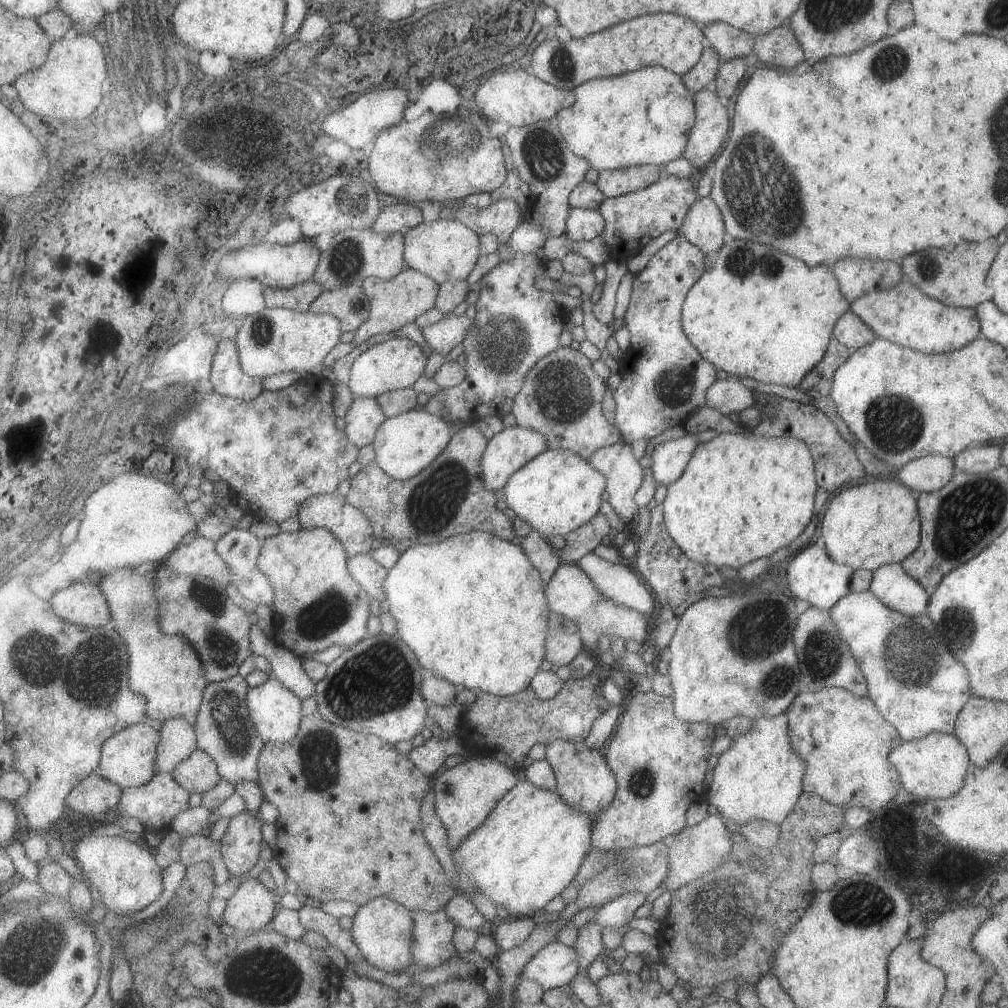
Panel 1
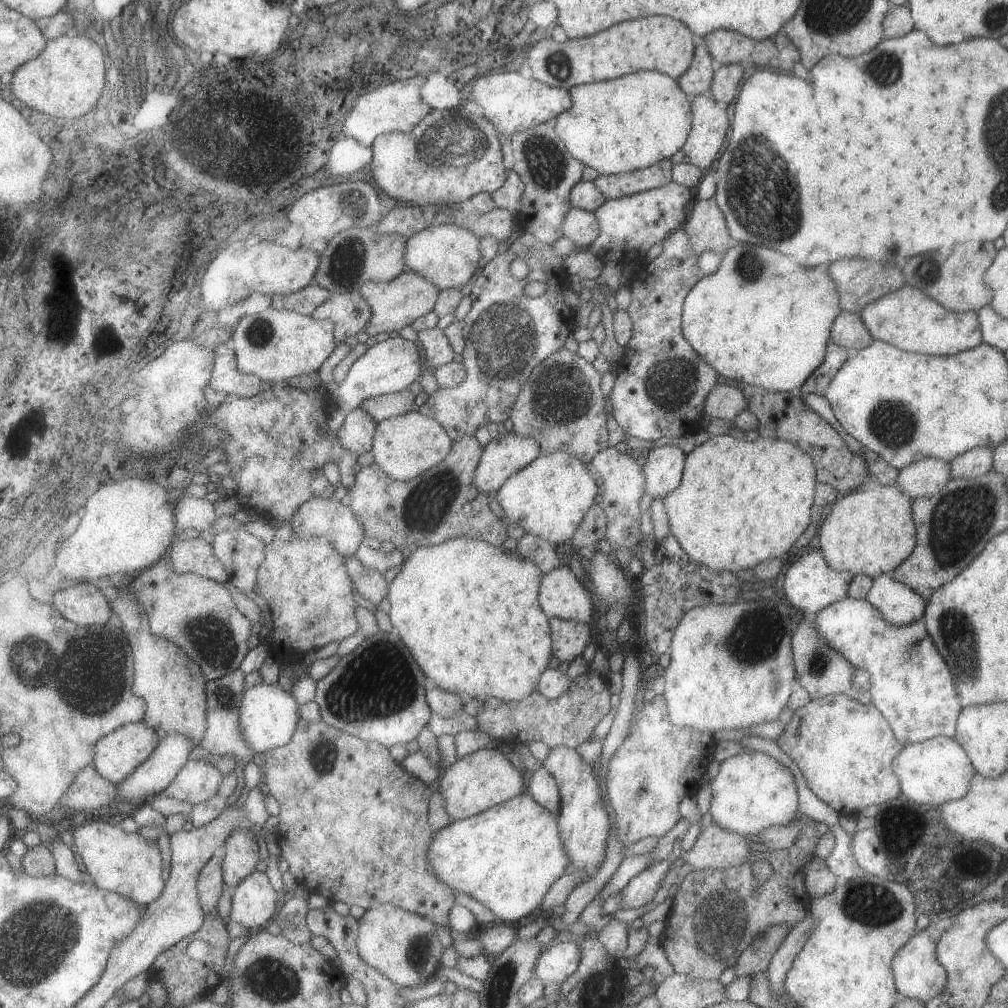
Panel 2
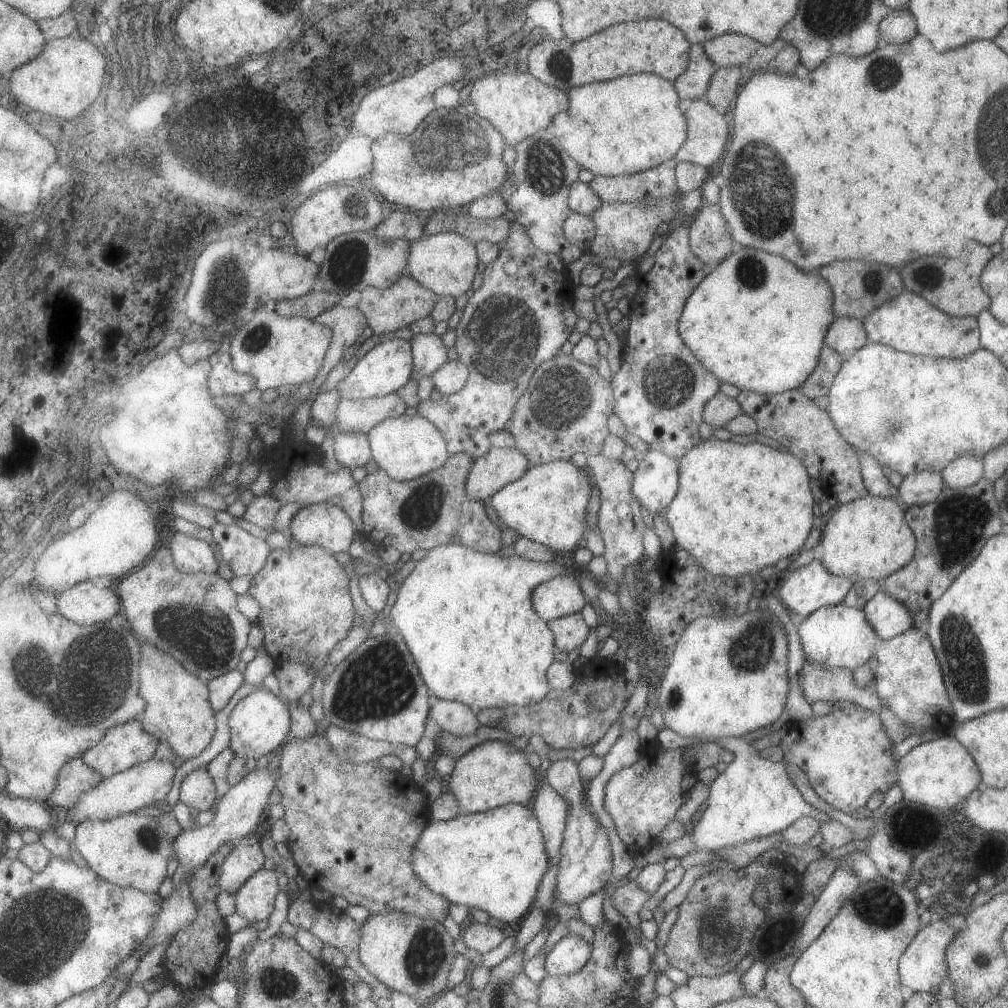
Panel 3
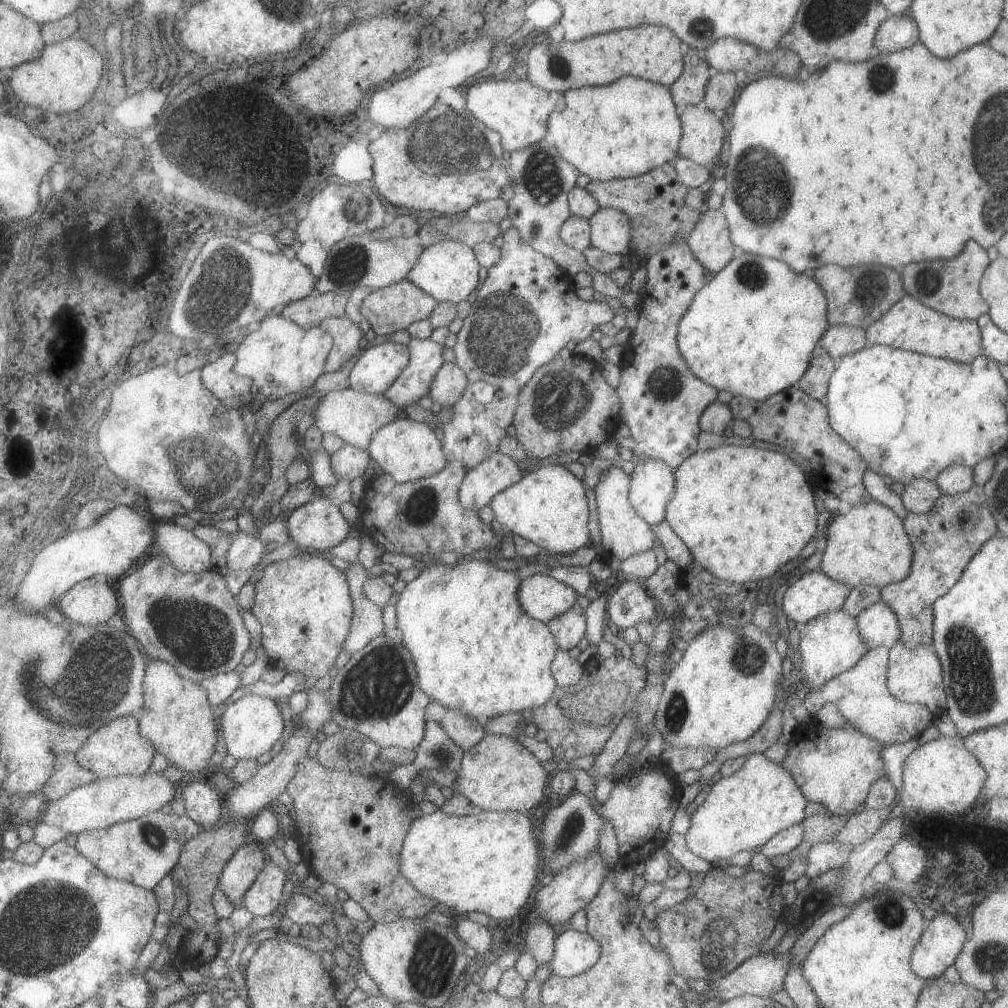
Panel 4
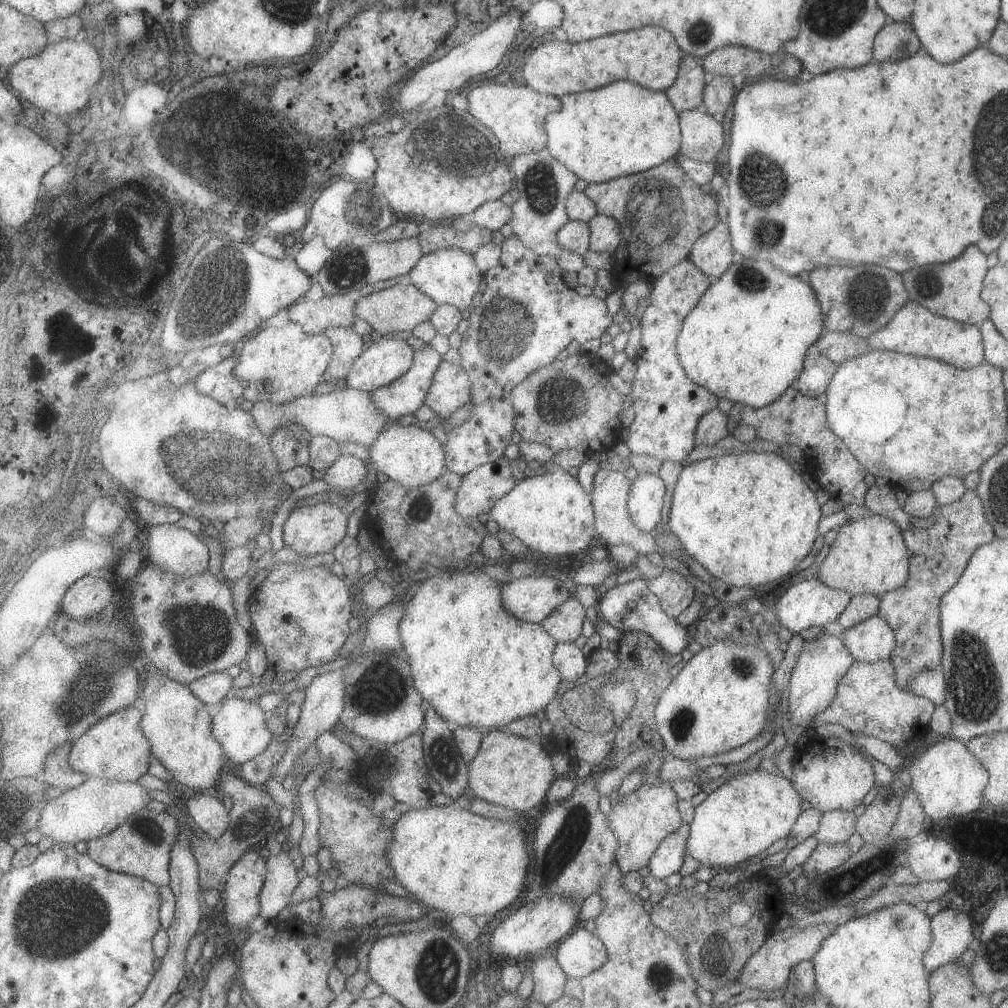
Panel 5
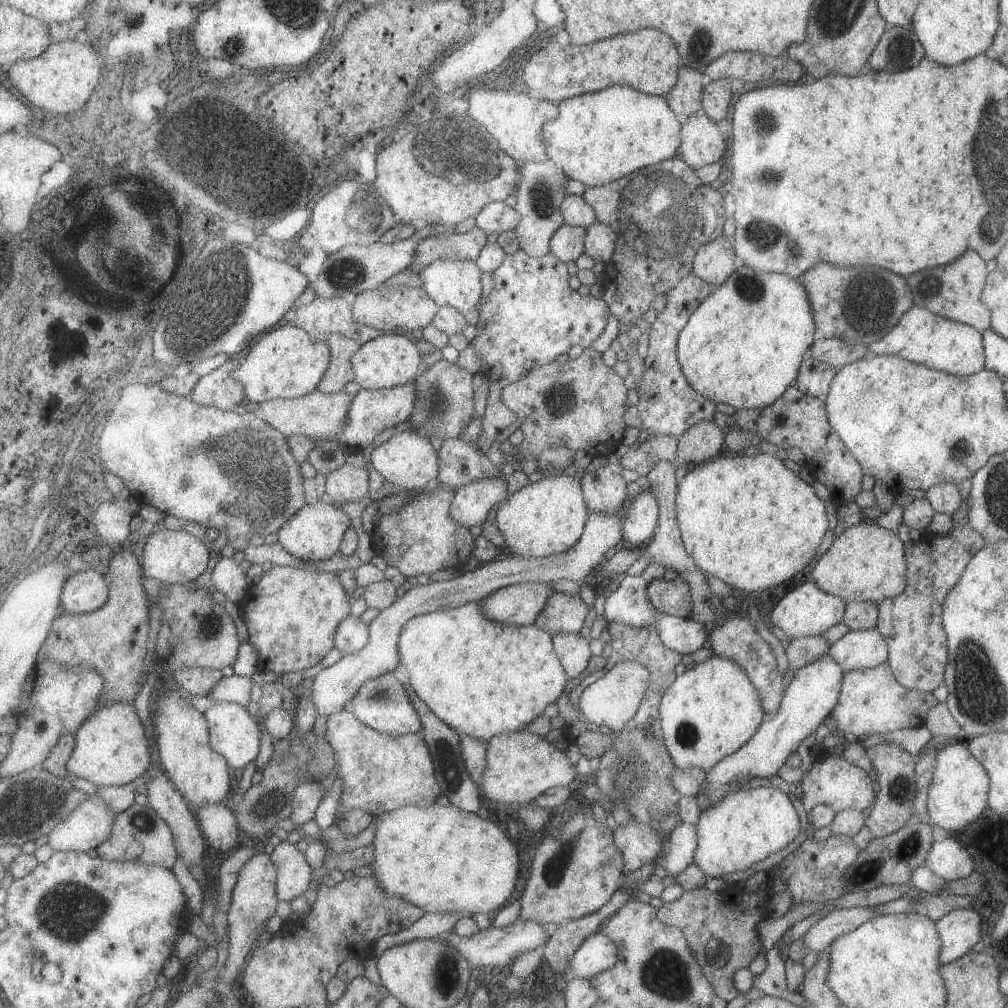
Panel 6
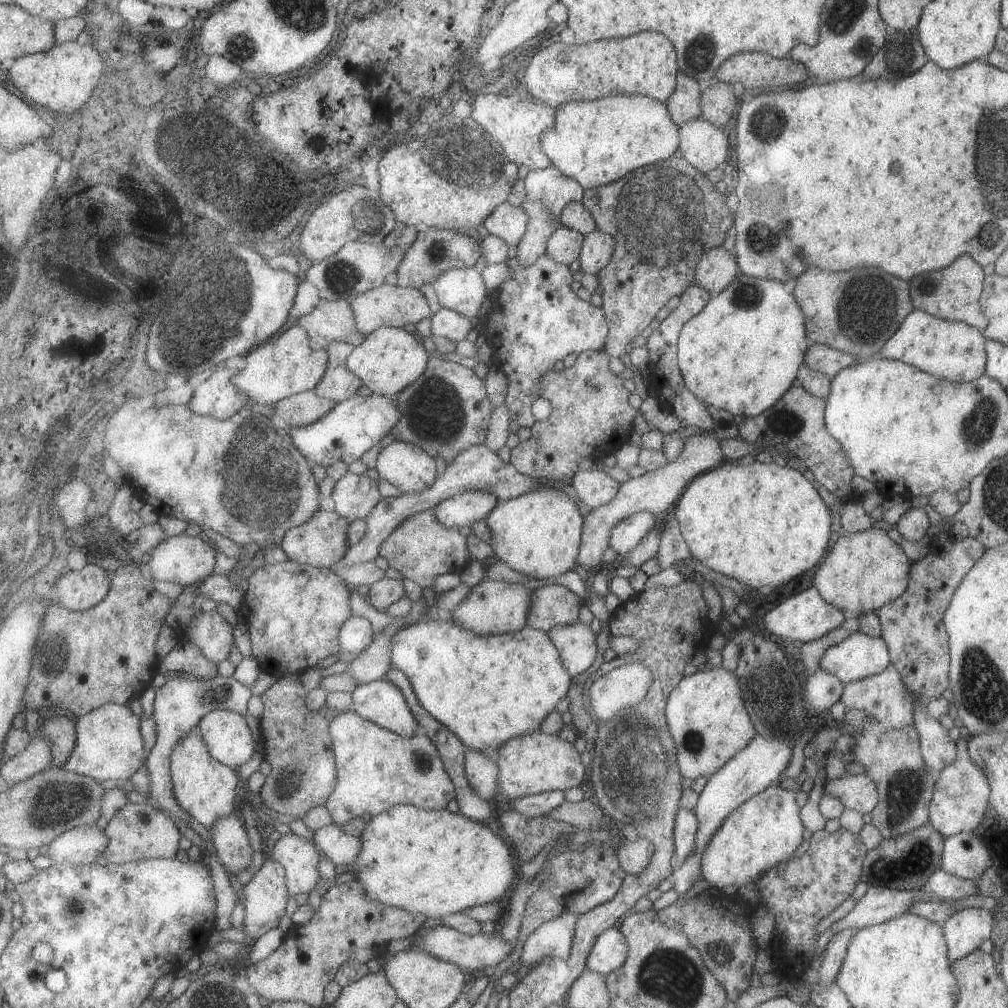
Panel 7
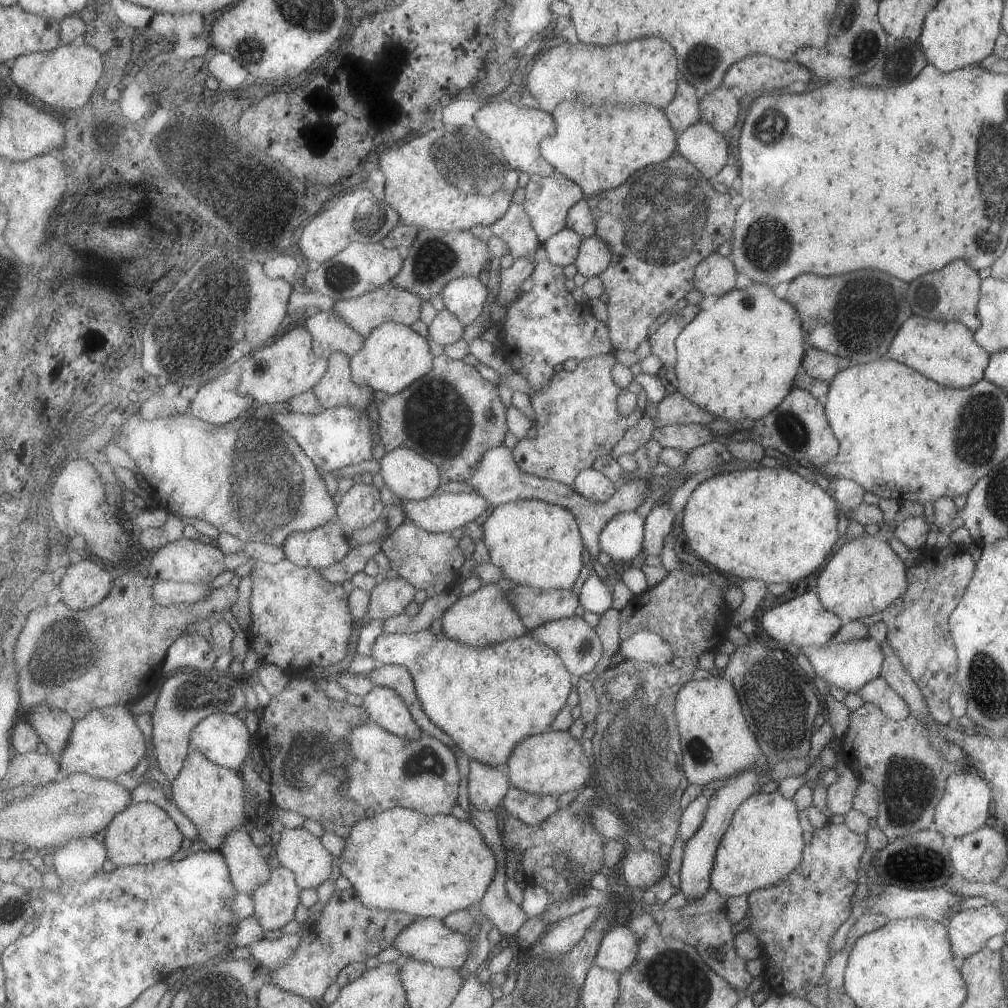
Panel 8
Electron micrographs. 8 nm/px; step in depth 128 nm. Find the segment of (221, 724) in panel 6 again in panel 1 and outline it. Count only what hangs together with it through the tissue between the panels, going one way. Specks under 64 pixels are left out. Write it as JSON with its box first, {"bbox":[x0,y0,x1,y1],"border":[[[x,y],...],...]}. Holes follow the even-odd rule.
{"bbox":[247,676,304,742],"border":[[[273,676],[265,684],[250,687],[247,706],[250,717],[257,726],[257,732],[264,740],[283,742],[292,740],[299,732],[304,717],[301,701],[294,692],[285,688],[285,685]]]}

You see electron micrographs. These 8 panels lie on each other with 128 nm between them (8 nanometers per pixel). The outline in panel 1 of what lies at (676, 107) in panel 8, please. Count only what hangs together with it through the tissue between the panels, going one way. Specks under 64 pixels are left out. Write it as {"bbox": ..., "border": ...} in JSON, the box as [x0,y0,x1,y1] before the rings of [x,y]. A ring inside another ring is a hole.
{"bbox":[680,41,719,94],"border":[[[707,41],[703,44],[699,60],[680,76],[685,88],[692,94],[705,89],[705,86],[716,77],[719,66],[718,54],[707,44]]]}

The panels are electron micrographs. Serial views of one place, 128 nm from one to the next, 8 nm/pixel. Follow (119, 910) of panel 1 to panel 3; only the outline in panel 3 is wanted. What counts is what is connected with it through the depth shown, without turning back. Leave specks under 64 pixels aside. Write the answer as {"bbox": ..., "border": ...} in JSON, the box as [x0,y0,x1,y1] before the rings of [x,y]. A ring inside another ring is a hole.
{"bbox":[74,813,177,893],"border":[[[129,813],[110,821],[87,821],[77,826],[74,842],[77,849],[101,878],[122,887],[135,887],[157,893],[167,880],[167,866],[177,858],[174,840],[154,816]]]}

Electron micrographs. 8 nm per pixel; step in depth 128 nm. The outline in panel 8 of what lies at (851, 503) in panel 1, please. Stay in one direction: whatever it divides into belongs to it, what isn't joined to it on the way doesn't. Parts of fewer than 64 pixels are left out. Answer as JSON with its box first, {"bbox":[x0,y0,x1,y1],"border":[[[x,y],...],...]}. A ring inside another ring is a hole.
{"bbox":[815,534,906,625],"border":[[[862,534],[833,551],[833,556],[819,570],[815,592],[821,606],[840,619],[841,625],[860,621],[886,609],[906,590],[905,566],[879,535]]]}

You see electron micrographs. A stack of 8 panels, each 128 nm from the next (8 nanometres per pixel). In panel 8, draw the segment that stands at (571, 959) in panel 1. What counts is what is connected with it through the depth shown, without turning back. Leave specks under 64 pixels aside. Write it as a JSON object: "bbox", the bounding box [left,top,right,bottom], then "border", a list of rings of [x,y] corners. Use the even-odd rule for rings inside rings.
{"bbox":[594,926,637,973],"border":[[[615,926],[604,932],[596,951],[594,965],[621,973],[636,962],[637,938],[627,926]]]}

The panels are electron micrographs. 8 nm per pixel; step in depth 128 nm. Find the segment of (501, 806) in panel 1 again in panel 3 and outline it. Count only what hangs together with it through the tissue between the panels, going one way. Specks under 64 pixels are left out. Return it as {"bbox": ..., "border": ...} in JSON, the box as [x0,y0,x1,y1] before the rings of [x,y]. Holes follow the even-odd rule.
{"bbox":[412,803,550,923],"border":[[[519,803],[485,812],[460,814],[448,821],[433,819],[416,844],[412,861],[419,878],[433,892],[446,896],[452,903],[463,904],[471,910],[479,908],[489,916],[511,923],[533,910],[543,877],[550,869],[544,830],[533,805]]]}

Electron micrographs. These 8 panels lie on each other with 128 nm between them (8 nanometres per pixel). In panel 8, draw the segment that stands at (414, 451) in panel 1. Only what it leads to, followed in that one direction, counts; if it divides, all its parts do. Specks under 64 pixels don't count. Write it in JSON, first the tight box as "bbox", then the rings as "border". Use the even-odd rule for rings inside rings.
{"bbox":[380,448,441,501],"border":[[[395,448],[380,460],[380,474],[397,498],[419,501],[433,497],[441,486],[440,468],[413,450]]]}

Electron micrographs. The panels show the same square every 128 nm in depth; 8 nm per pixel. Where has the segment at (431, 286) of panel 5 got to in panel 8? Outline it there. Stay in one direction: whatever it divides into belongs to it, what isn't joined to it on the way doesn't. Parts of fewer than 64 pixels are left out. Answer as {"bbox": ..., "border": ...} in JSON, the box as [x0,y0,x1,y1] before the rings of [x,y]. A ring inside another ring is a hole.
{"bbox":[442,276,489,325],"border":[[[463,276],[443,288],[442,299],[461,322],[471,325],[485,310],[489,288],[477,276]]]}

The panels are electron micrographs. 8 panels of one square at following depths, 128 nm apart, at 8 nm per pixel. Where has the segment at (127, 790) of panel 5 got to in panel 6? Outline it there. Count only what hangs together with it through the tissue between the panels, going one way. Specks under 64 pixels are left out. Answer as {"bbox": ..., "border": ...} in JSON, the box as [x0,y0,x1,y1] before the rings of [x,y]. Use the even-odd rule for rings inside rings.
{"bbox":[49,792,116,852],"border":[[[95,792],[78,805],[77,810],[63,819],[49,835],[49,845],[53,851],[87,852],[91,848],[97,850],[100,844],[107,842],[113,836],[116,812],[105,804],[105,801]]]}

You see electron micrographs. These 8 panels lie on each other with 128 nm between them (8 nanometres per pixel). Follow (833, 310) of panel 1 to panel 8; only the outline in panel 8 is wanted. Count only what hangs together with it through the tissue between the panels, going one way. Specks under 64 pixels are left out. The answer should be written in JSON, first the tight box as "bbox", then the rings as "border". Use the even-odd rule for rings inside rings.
{"bbox":[674,282,807,424],"border":[[[755,282],[744,289],[733,288],[719,296],[710,308],[699,309],[693,320],[681,330],[674,346],[679,394],[701,410],[735,424],[743,418],[763,418],[785,398],[792,388],[807,347],[797,310],[784,299],[775,298],[771,288]]]}

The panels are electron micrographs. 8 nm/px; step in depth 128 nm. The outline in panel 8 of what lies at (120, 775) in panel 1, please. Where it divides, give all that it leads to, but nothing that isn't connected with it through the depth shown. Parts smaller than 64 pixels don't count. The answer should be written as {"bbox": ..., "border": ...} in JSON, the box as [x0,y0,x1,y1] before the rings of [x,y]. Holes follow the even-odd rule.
{"bbox":[57,705,147,781],"border":[[[118,705],[93,710],[86,718],[75,721],[69,748],[65,748],[57,760],[61,777],[86,773],[99,779],[115,781],[122,773],[131,772],[145,754],[147,744],[141,728],[137,726],[136,716],[129,707]]]}

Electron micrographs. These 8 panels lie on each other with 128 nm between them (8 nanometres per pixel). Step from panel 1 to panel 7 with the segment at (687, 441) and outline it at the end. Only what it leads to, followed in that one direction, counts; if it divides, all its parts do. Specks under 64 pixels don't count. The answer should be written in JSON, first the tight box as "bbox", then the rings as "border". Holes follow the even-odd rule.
{"bbox":[608,511,659,560],"border":[[[639,511],[625,517],[621,522],[608,532],[608,546],[616,552],[620,560],[623,555],[636,548],[643,540],[649,529],[655,527],[659,521],[653,514],[647,511]]]}

